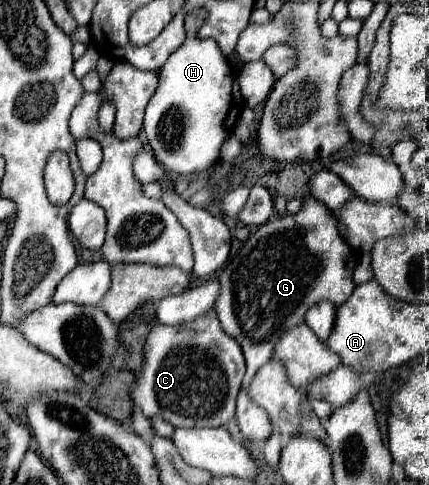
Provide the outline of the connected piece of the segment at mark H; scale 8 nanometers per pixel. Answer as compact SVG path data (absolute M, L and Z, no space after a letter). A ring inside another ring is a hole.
M187 36L159 70L157 92L145 108L143 128L157 162L175 174L207 170L219 158L219 148L233 130L233 124L225 124L233 104L241 106L243 100L235 72L217 43L213 39Z

